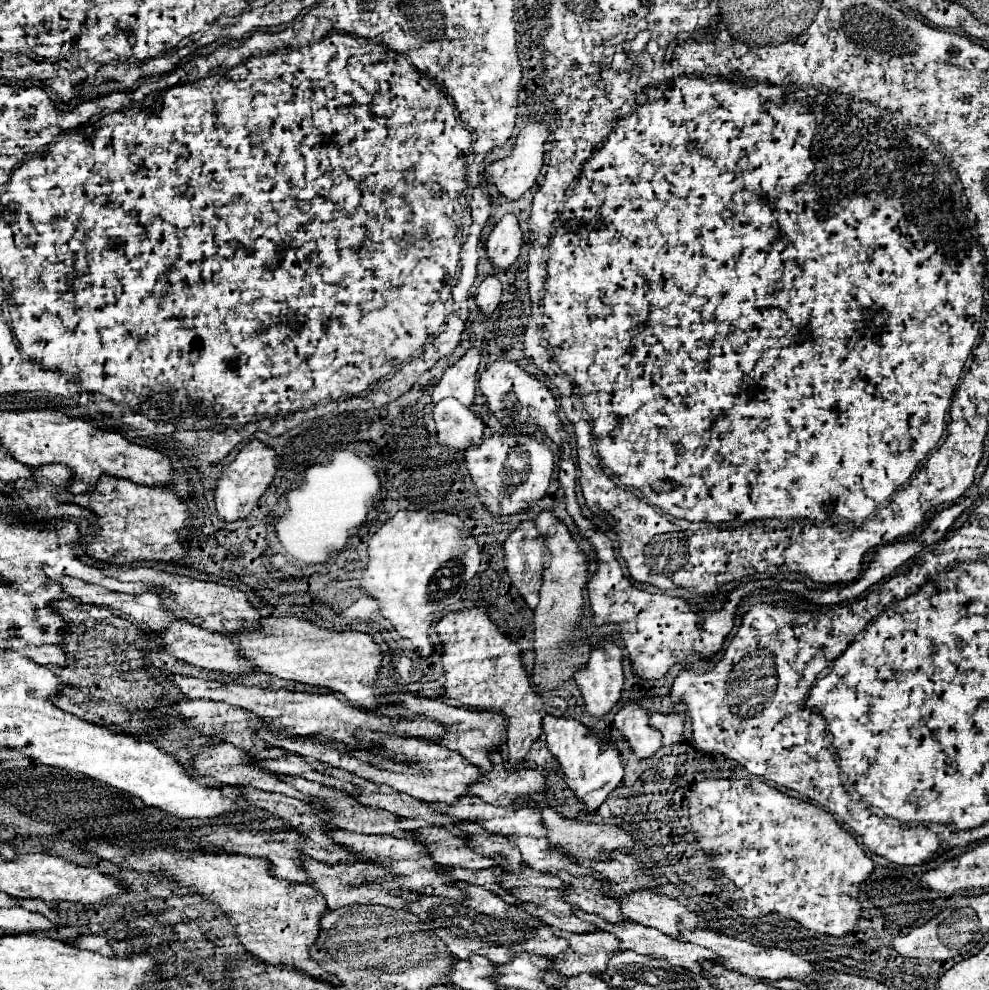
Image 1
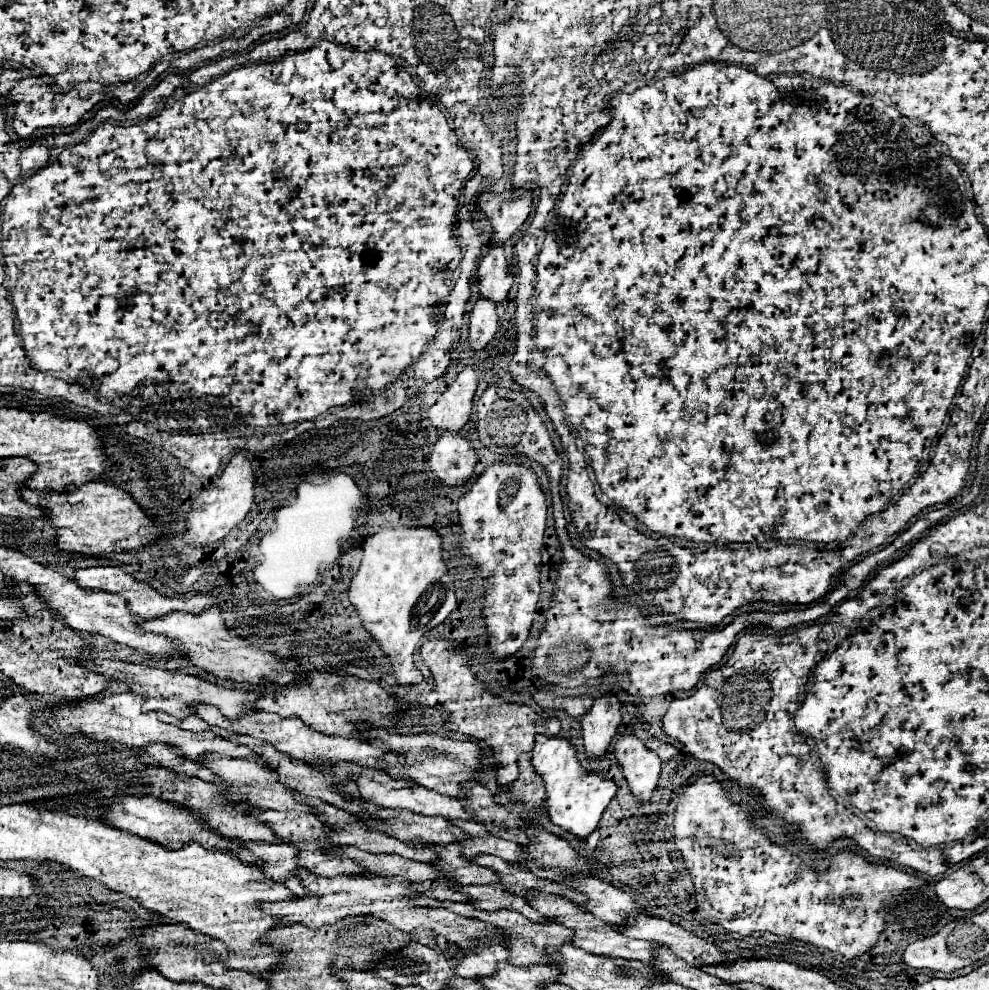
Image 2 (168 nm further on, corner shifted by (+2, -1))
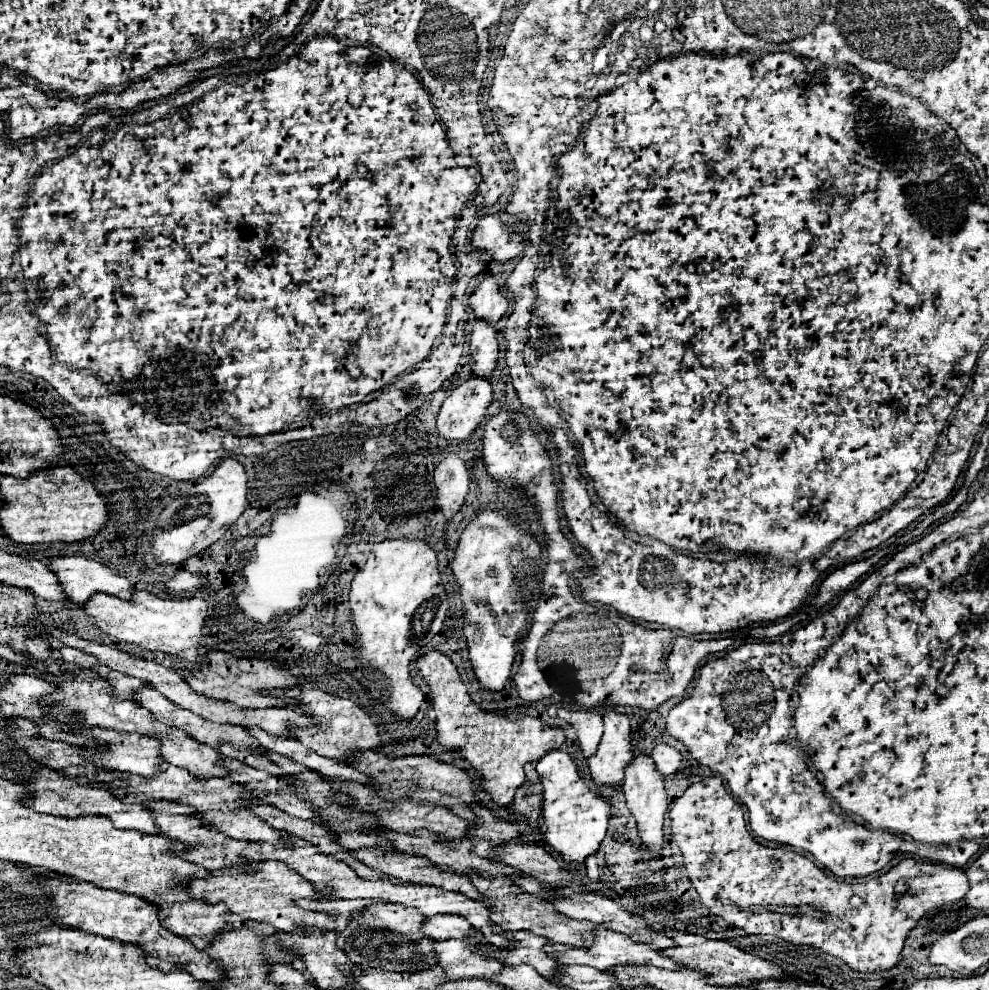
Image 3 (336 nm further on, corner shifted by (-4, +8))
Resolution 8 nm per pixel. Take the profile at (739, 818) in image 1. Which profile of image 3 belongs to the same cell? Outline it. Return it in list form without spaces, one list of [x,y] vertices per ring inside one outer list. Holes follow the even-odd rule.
[[[718,776],[702,778],[700,782],[692,784],[680,798],[676,798],[670,804],[670,822],[672,822],[672,836],[678,844],[684,866],[688,870],[688,878],[692,886],[696,888],[702,904],[716,916],[724,918],[730,926],[742,928],[748,934],[772,934],[778,936],[790,944],[796,946],[814,946],[834,958],[840,958],[844,964],[848,964],[856,972],[886,972],[890,968],[896,968],[902,962],[902,948],[912,928],[916,928],[918,920],[935,912],[942,906],[954,904],[966,896],[970,890],[970,882],[964,874],[964,870],[958,870],[954,866],[944,864],[932,864],[932,862],[918,862],[914,858],[902,860],[898,866],[894,866],[890,872],[876,878],[876,882],[840,882],[830,878],[812,860],[808,860],[804,854],[784,850],[784,848],[764,848],[754,840],[754,836],[746,830],[742,808],[738,800],[726,790],[724,782]],[[906,876],[906,894],[896,892],[896,884],[900,878]],[[790,886],[790,898],[796,896],[796,906],[812,906],[812,915],[789,916],[795,914],[794,907],[776,907],[776,890]],[[850,898],[862,898],[862,912],[860,902],[858,910],[854,910],[854,902]]]

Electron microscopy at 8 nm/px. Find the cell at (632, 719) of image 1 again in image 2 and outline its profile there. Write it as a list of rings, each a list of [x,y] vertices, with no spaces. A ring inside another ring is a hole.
[[[622,733],[616,739],[614,753],[624,771],[630,791],[642,801],[648,801],[652,797],[652,791],[658,787],[662,769],[660,757],[652,753],[652,749],[646,749],[646,745],[632,733]]]

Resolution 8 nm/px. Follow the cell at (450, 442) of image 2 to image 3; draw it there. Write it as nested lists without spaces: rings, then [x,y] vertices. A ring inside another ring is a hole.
[[[446,454],[434,470],[434,484],[438,492],[438,508],[444,514],[444,522],[450,524],[464,506],[464,498],[468,494],[470,474],[466,464],[456,454]]]

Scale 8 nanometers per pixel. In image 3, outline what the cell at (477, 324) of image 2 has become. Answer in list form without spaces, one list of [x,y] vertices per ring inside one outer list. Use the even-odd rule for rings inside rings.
[[[474,322],[474,332],[470,338],[470,354],[472,354],[472,376],[480,376],[490,380],[496,370],[498,360],[498,340],[494,326],[486,322]]]

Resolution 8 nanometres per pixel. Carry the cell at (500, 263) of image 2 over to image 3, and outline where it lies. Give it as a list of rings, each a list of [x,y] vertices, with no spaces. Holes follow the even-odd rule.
[[[486,274],[486,278],[480,282],[480,286],[470,296],[470,308],[474,310],[478,320],[496,324],[508,310],[508,300],[504,298],[496,278],[492,274]]]

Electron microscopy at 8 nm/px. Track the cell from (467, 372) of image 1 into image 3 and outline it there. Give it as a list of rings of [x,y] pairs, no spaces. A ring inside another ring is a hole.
[[[466,380],[444,400],[436,420],[438,434],[452,444],[470,440],[472,432],[486,420],[488,406],[492,404],[492,400],[494,394],[488,380]]]

